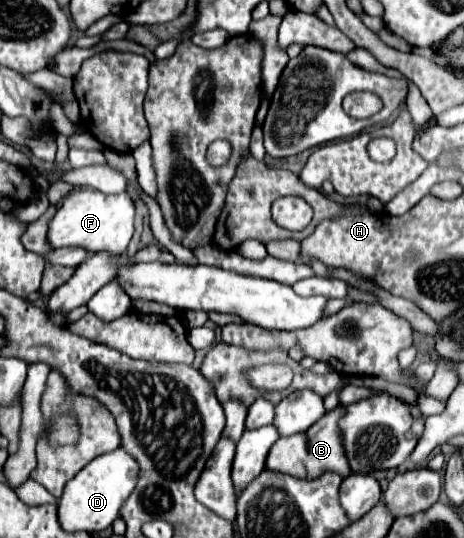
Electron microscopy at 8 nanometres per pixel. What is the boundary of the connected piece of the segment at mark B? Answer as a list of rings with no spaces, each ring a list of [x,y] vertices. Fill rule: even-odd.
[[[343,405],[335,407],[333,411],[325,413],[313,427],[307,429],[307,433],[297,433],[291,437],[281,437],[269,451],[267,455],[267,469],[275,469],[281,473],[289,473],[295,477],[317,477],[319,473],[325,471],[335,471],[341,477],[347,477],[351,473],[347,455],[345,455],[345,443],[343,443],[343,433],[339,427],[339,421],[347,415],[347,409]]]

